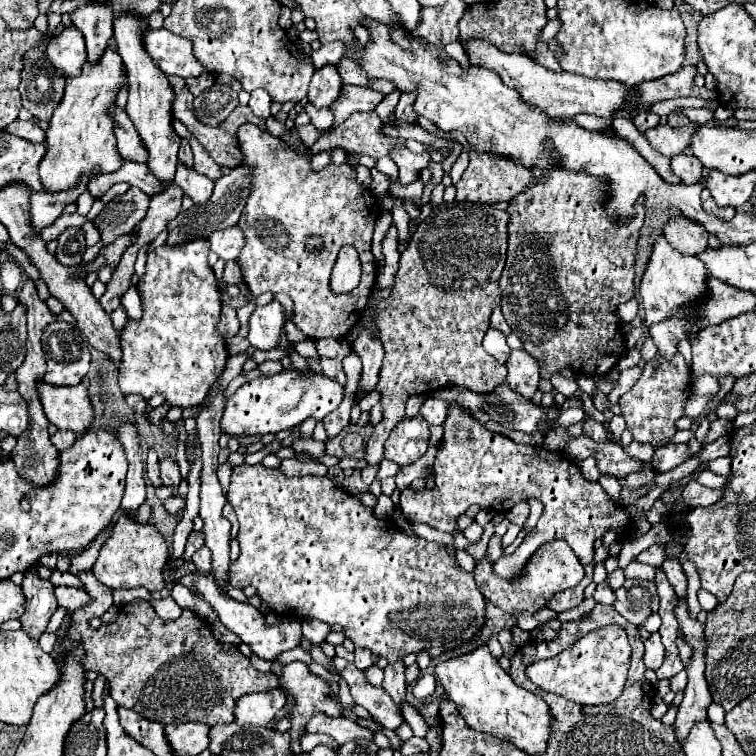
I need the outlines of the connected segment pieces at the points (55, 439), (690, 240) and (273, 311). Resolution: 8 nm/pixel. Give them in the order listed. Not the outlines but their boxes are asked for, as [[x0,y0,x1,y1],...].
[[51,431,77,451],[665,217,707,255],[249,299,285,351]]

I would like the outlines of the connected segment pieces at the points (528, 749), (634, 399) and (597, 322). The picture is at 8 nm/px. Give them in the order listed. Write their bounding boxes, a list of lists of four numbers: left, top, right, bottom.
[[435,647,551,755],[619,353,691,449],[501,169,645,379]]

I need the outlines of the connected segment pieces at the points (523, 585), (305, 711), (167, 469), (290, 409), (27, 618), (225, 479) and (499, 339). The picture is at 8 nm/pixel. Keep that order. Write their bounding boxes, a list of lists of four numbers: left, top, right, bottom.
[[473,539,583,615],[283,663,343,753],[159,457,181,497],[221,369,343,437],[19,567,59,641],[217,462,233,495],[483,329,511,363]]

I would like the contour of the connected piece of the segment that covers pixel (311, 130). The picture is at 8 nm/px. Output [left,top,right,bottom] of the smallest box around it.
[297,123,321,147]

